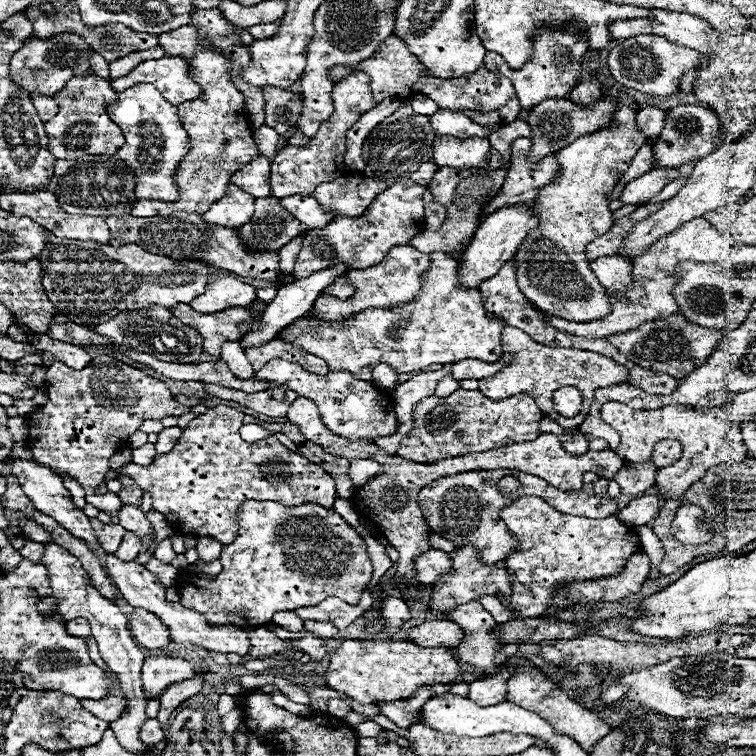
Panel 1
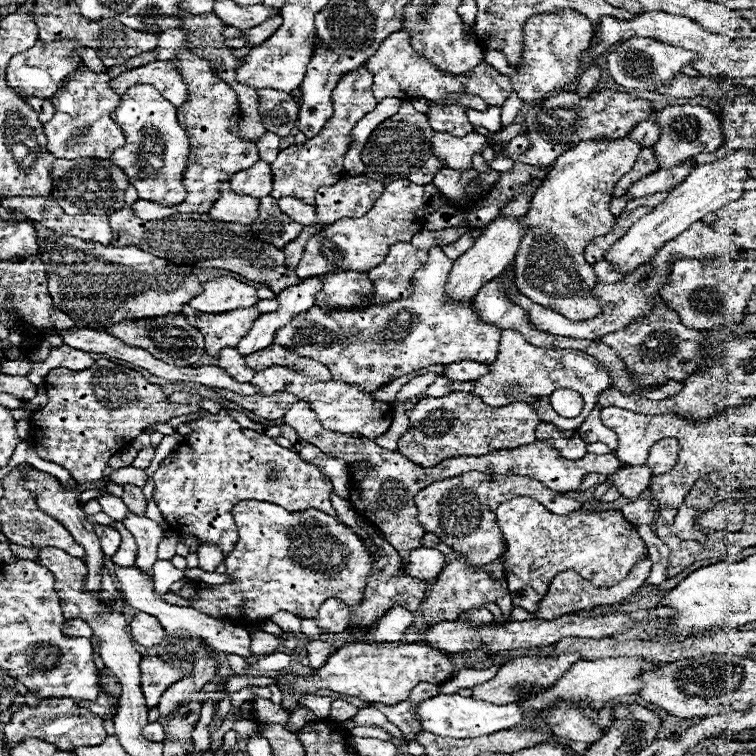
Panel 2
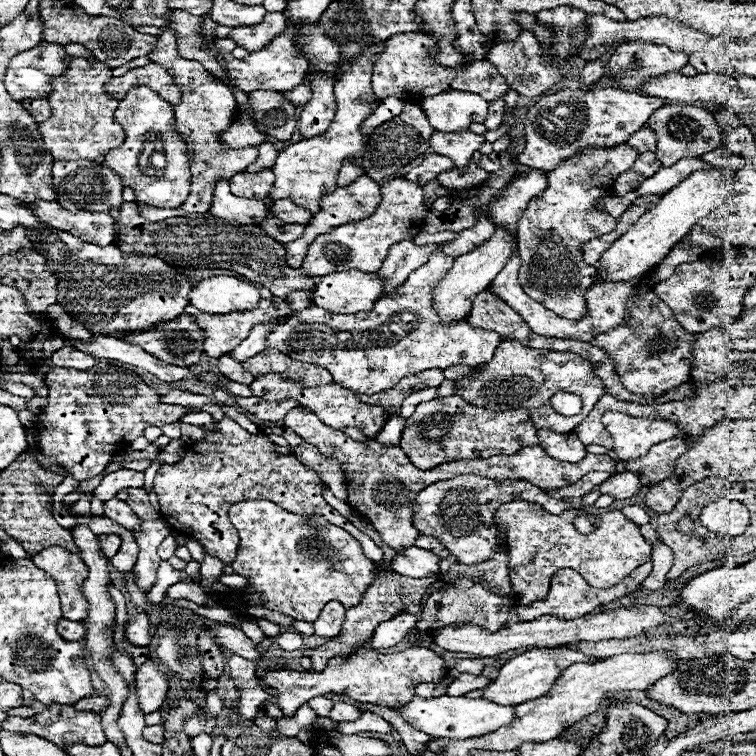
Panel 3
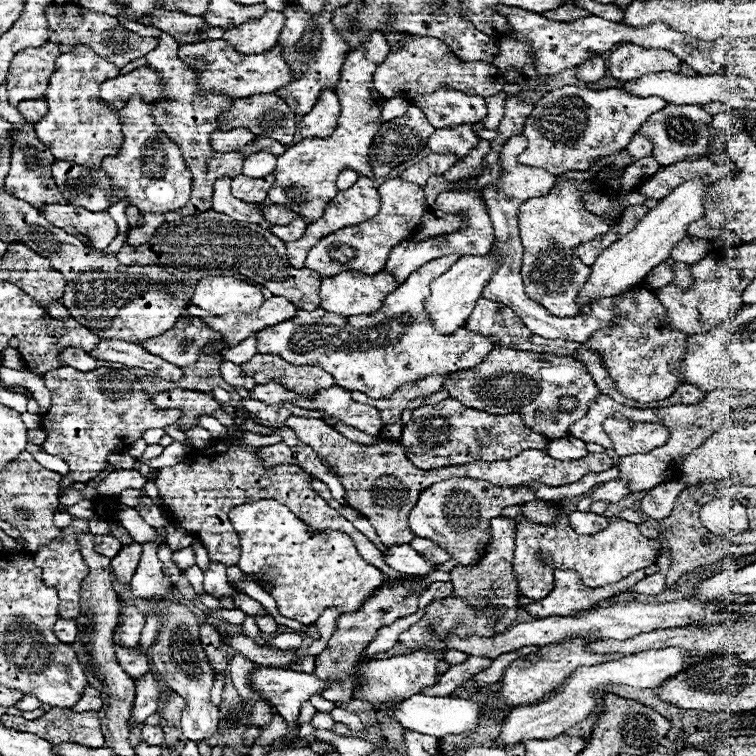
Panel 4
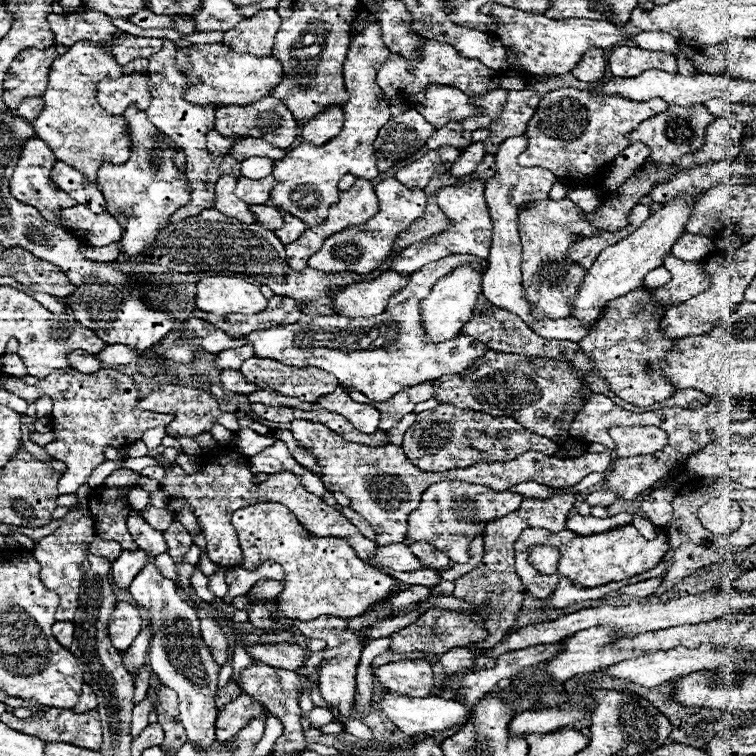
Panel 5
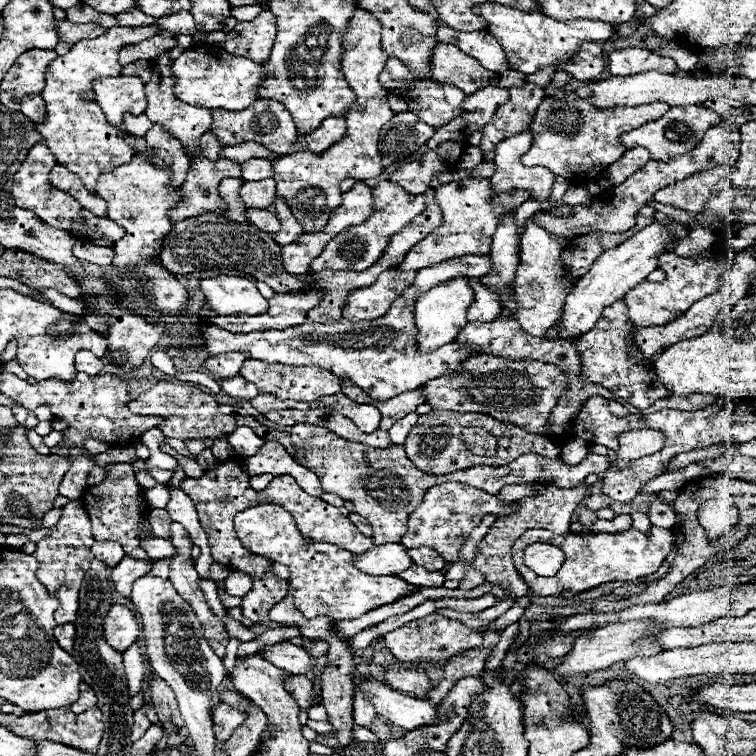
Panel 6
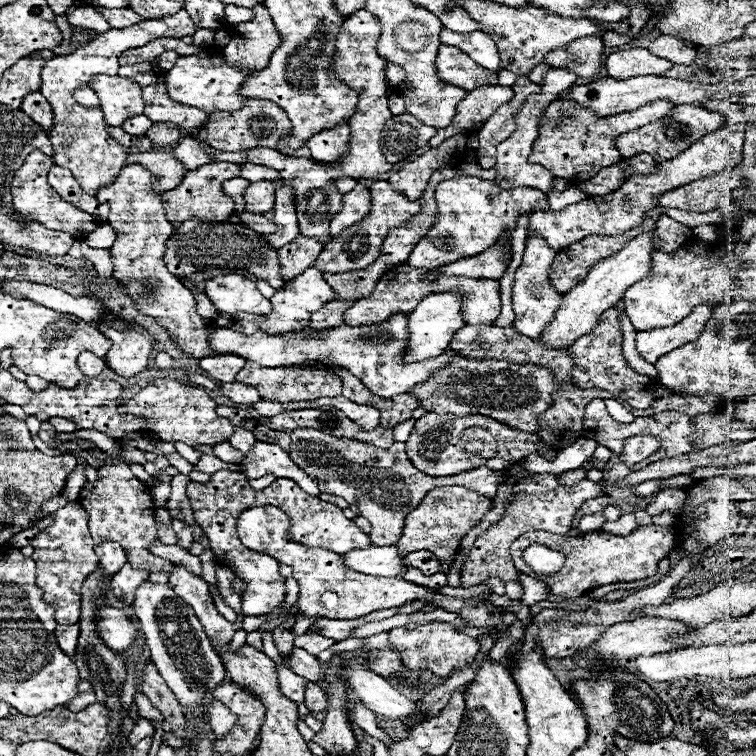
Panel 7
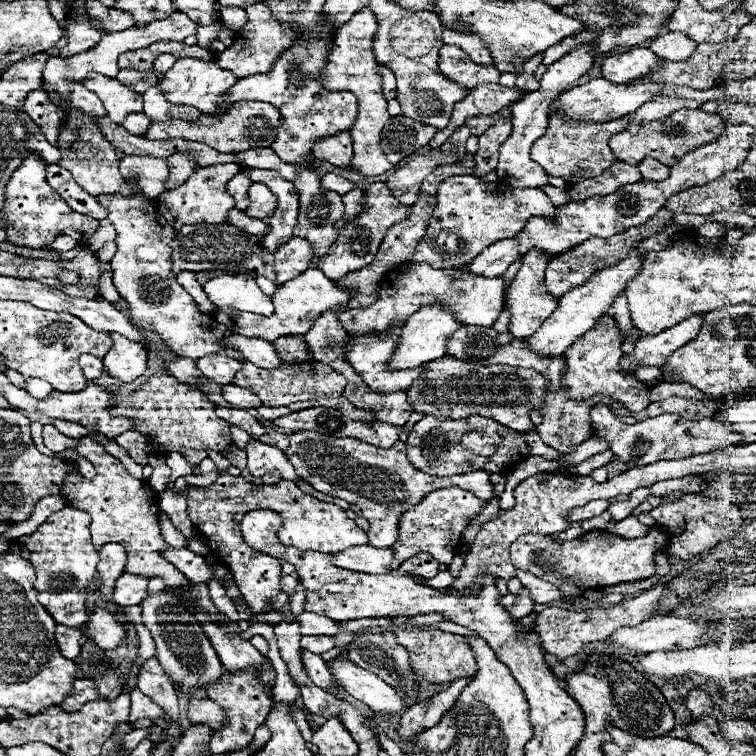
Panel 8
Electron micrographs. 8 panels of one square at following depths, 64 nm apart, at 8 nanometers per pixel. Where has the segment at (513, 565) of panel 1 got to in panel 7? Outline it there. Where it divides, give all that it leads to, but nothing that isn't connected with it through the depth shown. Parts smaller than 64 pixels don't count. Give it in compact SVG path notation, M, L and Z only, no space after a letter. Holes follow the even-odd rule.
M650 524L650 526L642 526L642 528L634 530L628 536L612 536L612 534L606 534L606 532L588 532L584 536L558 536L558 534L552 534L552 532L536 530L536 532L528 532L528 534L520 536L518 540L514 540L510 554L512 554L514 566L520 572L544 582L548 586L550 594L564 596L564 598L578 598L578 596L586 594L588 590L594 590L594 588L604 586L604 584L634 582L634 580L644 580L648 576L654 576L656 570L658 570L658 562L662 558L666 558L670 554L670 550L674 550L674 546L676 546L676 536L674 536L672 528ZM530 544L544 544L552 550L564 552L566 554L564 566L552 576L536 574L522 560L522 552Z

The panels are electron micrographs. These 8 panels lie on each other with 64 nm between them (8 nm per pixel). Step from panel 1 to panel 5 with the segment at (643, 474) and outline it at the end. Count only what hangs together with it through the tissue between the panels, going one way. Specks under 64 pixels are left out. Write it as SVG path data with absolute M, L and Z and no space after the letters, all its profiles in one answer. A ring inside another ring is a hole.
M598 490L598 492L590 492L588 496L586 496L586 502L590 504L590 506L610 506L610 504L614 504L618 500L618 494L616 492L612 492L612 490Z

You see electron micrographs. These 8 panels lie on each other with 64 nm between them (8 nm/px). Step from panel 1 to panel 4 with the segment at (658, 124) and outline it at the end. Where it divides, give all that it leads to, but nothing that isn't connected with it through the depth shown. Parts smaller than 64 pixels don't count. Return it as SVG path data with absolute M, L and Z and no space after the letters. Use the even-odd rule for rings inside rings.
M636 134L636 136L630 140L630 144L626 146L626 150L632 154L632 158L634 158L634 162L636 162L636 160L652 154L652 142L650 142L650 138L646 138L644 134Z

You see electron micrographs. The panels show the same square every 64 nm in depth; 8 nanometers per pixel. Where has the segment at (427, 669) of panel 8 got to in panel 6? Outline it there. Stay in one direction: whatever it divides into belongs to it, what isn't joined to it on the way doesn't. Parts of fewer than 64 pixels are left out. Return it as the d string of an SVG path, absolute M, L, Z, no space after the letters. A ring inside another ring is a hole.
M432 612L420 620L412 620L410 624L406 624L404 628L400 630L394 630L390 634L384 636L384 642L386 642L386 648L396 656L396 660L400 662L412 662L412 664L418 664L418 662L436 662L440 666L444 666L444 662L468 648L476 648L482 644L482 634L480 632L474 632L472 628L464 626L462 622L458 620L450 620L438 612Z

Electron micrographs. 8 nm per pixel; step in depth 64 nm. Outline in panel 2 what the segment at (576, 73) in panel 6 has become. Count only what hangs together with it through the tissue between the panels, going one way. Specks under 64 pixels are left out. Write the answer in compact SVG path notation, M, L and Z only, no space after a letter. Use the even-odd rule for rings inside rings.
M592 66L588 68L580 78L578 78L578 88L576 88L576 94L586 98L590 94L594 94L594 88L598 86L598 80L600 80L600 68L598 66Z

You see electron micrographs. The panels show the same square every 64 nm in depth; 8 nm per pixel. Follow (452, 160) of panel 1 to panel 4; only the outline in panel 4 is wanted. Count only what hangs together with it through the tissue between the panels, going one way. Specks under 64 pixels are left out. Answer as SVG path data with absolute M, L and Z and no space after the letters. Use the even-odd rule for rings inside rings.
M456 126L456 130L436 130L428 138L428 146L436 154L454 154L458 160L464 158L480 138L472 132L472 126Z

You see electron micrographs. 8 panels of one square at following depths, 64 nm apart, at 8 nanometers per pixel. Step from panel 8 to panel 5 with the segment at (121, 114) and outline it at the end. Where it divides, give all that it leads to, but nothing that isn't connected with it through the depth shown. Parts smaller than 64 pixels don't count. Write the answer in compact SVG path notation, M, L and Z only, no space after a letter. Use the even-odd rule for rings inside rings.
M126 74L120 78L108 78L98 84L98 102L108 110L108 114L122 114L128 106L136 104L140 110L146 110L152 102L152 94L148 90L150 76L148 74Z

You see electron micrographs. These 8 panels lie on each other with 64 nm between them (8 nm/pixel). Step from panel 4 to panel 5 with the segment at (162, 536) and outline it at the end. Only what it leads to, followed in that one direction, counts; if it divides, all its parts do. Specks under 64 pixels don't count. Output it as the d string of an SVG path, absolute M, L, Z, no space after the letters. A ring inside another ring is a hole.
M148 554L146 566L136 574L130 584L130 594L138 606L146 608L148 620L152 622L152 646L150 646L150 666L160 682L172 688L180 698L180 722L188 734L188 740L200 750L208 752L210 744L216 740L216 718L218 708L214 702L214 692L218 684L220 666L214 662L208 646L200 636L200 618L194 608L178 596L176 584L170 578L164 578L156 564L154 556Z

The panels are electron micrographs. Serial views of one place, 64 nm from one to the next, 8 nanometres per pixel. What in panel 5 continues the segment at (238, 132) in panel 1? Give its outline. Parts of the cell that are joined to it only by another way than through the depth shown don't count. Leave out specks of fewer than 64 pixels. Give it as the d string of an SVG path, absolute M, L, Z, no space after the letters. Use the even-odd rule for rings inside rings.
M164 40L162 50L152 54L148 58L148 62L150 62L150 66L148 66L150 74L160 74L160 76L166 78L168 84L172 84L172 90L166 90L166 94L154 98L154 102L148 106L148 118L160 132L164 132L186 154L186 174L188 174L188 180L190 180L192 198L190 198L190 202L186 206L182 206L180 210L176 210L170 216L170 222L180 222L180 220L184 220L188 216L198 216L206 208L212 208L216 178L220 178L224 174L240 176L240 162L230 154L212 156L208 152L206 134L210 130L214 130L214 110L216 110L216 106L210 106L210 104L208 106L198 106L198 104L190 104L190 102L184 100L184 92L188 88L188 78L186 78L184 72L178 70L176 44L172 40Z

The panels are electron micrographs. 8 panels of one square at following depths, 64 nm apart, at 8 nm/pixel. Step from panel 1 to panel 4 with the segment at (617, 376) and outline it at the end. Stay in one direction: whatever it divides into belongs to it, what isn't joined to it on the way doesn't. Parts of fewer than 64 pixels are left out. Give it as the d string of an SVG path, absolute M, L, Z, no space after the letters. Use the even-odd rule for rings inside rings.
M504 346L494 348L476 368L448 374L444 388L450 392L450 398L460 400L464 406L476 406L478 410L488 410L492 414L508 414L508 410L516 410L518 414L524 414L524 422L528 422L532 430L548 438L566 436L570 426L584 418L588 406L600 396L584 362L570 356L536 354ZM560 396L576 396L578 408L574 412L562 412L558 408Z

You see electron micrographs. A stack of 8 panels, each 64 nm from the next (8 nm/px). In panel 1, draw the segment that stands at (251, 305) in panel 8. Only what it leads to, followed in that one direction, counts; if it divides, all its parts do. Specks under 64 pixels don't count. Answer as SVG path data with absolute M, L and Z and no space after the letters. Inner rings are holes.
M220 278L206 286L206 292L196 296L190 306L200 314L212 314L226 308L246 308L252 300L256 300L256 288L240 282L236 278Z

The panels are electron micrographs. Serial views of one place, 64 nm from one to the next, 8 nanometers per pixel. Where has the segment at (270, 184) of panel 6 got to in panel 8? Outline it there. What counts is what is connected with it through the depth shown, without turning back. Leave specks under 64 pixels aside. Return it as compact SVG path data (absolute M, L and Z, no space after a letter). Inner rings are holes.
M254 182L250 186L248 200L250 200L250 206L246 208L246 214L252 214L252 218L266 218L276 208L276 196L262 182Z

